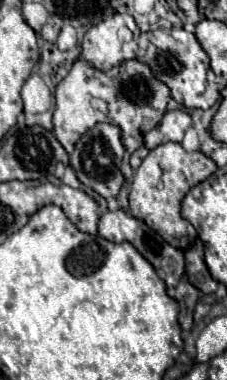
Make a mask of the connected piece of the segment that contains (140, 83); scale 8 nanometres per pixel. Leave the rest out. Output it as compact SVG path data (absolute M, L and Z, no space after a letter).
M79 60L73 64L73 70L57 84L55 88L55 112L53 112L53 132L57 140L63 144L67 154L73 154L77 140L91 130L97 122L115 124L121 130L121 142L125 146L125 156L121 164L121 172L125 176L125 184L129 186L133 178L133 170L129 166L129 156L143 146L143 136L159 124L165 114L169 102L167 86L159 82L147 66L139 60L125 62L117 66L117 70L101 72L87 62Z

